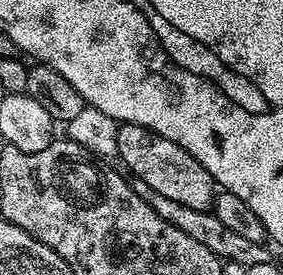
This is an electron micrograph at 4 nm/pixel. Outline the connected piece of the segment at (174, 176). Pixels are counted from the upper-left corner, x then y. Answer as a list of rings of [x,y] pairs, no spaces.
[[[119,123],[117,159],[126,163],[125,171],[134,180],[152,186],[156,194],[164,194],[164,198],[172,198],[172,202],[180,202],[180,206],[192,206],[192,210],[208,212],[213,209],[216,195],[213,178],[188,150],[176,146],[176,142],[168,142],[168,138],[147,128]]]

